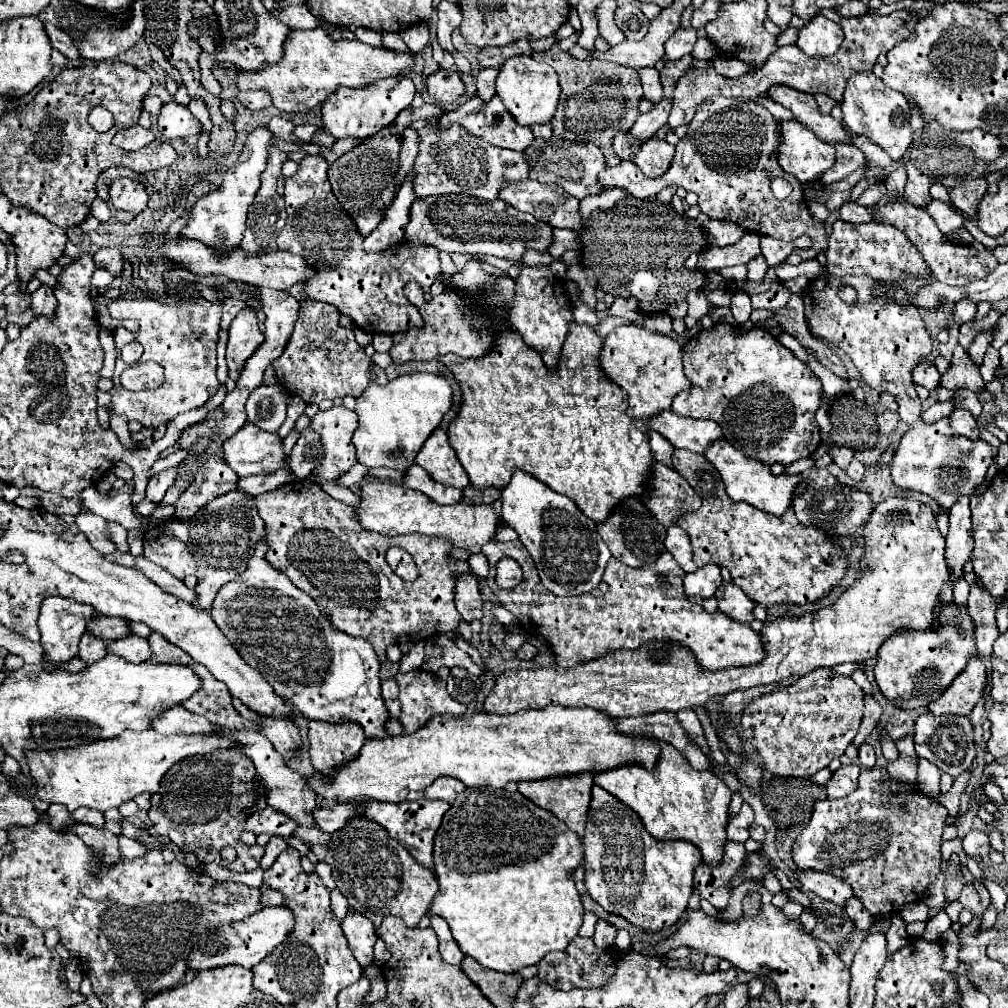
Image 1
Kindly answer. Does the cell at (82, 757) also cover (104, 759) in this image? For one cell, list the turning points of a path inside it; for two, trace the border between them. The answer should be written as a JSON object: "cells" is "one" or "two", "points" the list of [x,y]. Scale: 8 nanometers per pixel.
{"cells":"one","points":[[83,764]]}

